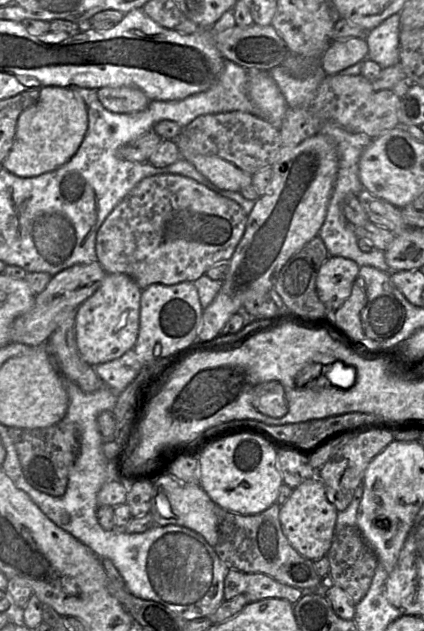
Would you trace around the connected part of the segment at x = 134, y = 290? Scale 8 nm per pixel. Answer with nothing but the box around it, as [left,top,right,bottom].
[76,273,142,367]

